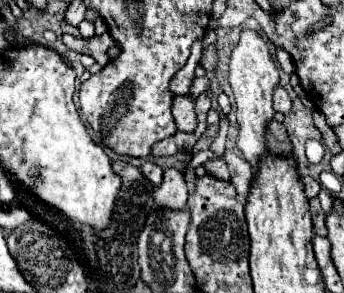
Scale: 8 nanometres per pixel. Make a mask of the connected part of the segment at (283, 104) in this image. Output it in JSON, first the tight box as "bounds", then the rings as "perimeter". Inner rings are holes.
{"bounds":[272,85,292,113],"perimeter":[[[278,85],[276,91],[272,93],[272,99],[274,99],[274,109],[276,109],[276,111],[280,111],[280,113],[288,113],[288,111],[290,111],[292,101],[290,101],[290,97],[288,97],[288,93],[286,93],[284,87]]]}

